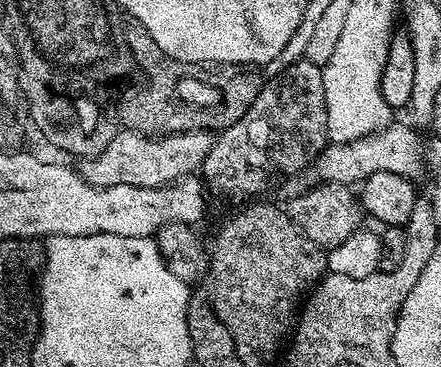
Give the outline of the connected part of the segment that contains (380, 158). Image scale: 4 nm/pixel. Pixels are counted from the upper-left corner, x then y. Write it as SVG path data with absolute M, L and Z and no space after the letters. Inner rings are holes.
M391 123L386 128L373 133L368 137L361 137L355 141L345 143L330 143L322 150L317 161L312 166L312 173L315 173L319 182L331 181L337 185L357 186L368 179L368 175L376 175L376 171L392 171L392 175L404 175L411 179L418 179L422 173L422 136L417 129L411 129L405 123Z

